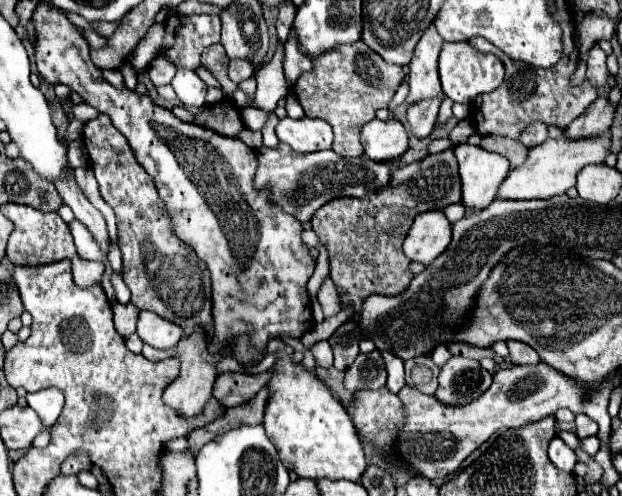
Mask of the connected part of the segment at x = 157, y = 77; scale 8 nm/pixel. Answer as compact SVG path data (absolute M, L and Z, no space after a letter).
M161 56L153 59L148 68L150 80L156 87L170 84L175 74L176 68Z

